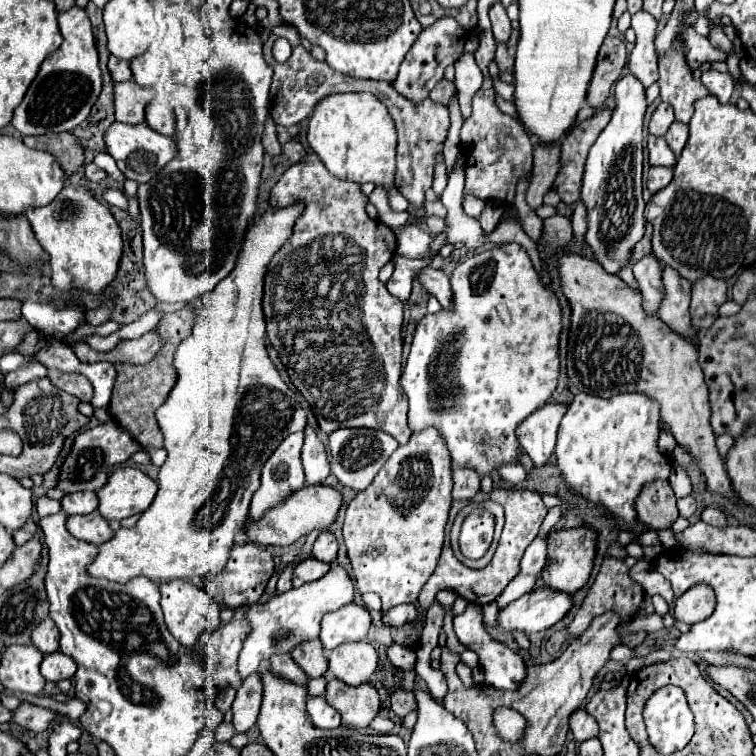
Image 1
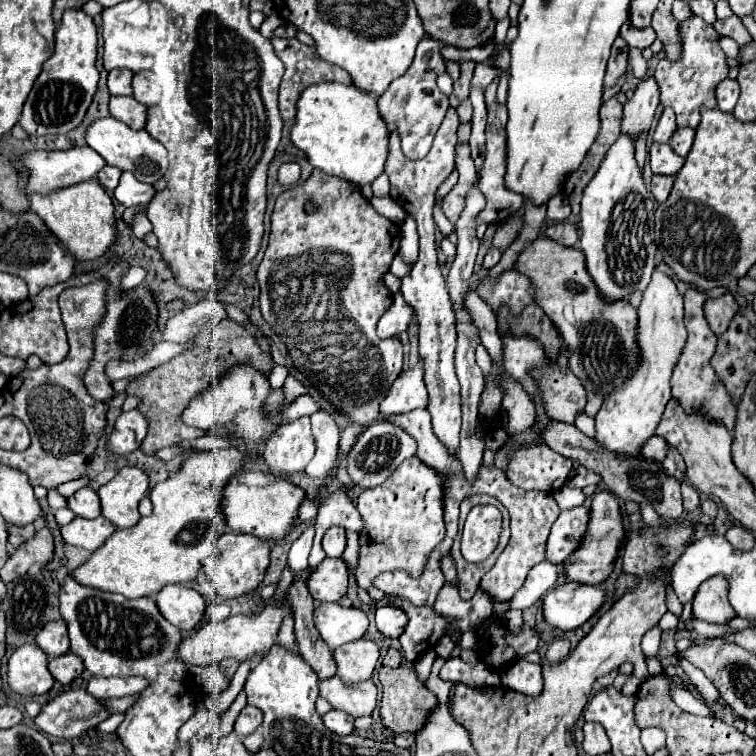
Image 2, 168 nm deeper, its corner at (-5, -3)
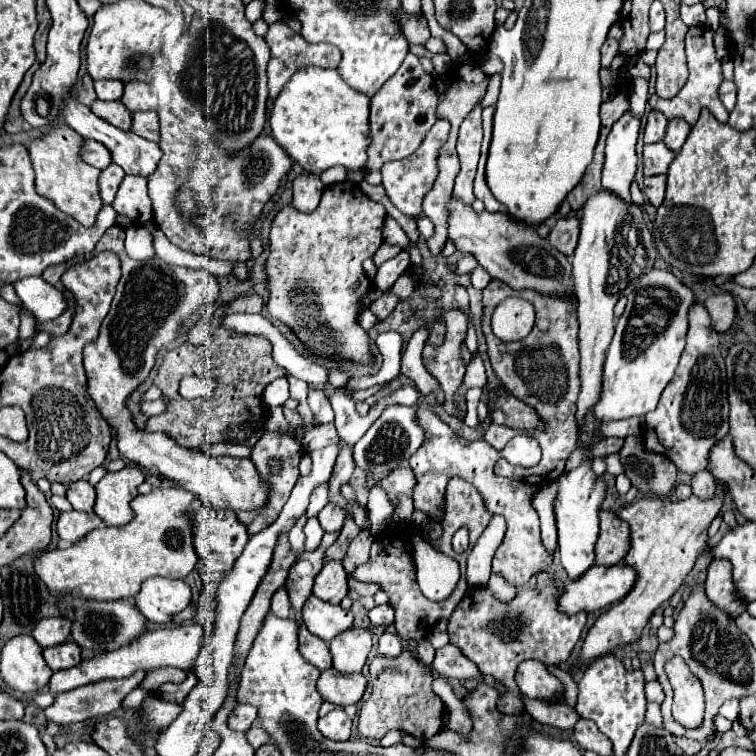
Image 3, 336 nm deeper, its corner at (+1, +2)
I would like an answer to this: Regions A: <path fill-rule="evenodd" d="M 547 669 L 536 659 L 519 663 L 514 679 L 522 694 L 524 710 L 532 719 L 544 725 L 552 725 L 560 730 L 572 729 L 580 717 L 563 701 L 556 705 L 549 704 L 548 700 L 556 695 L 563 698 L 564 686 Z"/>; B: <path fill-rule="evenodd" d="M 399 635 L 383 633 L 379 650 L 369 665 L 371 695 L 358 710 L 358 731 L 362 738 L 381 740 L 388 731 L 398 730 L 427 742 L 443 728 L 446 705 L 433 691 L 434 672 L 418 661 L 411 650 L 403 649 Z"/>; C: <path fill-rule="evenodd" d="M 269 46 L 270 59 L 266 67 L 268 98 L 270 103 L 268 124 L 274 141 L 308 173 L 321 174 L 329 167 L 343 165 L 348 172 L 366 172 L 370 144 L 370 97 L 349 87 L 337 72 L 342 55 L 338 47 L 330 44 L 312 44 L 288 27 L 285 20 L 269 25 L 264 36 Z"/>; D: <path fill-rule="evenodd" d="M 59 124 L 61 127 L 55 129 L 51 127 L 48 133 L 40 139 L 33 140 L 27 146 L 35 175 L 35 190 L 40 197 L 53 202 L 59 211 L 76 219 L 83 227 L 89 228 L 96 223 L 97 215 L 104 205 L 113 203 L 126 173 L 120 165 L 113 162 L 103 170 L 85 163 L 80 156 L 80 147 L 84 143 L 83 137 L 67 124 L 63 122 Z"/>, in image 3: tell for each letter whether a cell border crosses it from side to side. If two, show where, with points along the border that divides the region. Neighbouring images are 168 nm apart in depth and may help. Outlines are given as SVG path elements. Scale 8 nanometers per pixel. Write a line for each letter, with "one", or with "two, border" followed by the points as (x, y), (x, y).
A: two, border (522, 695), (525, 694), (547, 702)
B: two, border (404, 650), (392, 657), (377, 653)
C: two, border (335, 69), (315, 65), (303, 66), (288, 79), (276, 98), (271, 101)
D: two, border (101, 170), (97, 186), (98, 195), (104, 204)

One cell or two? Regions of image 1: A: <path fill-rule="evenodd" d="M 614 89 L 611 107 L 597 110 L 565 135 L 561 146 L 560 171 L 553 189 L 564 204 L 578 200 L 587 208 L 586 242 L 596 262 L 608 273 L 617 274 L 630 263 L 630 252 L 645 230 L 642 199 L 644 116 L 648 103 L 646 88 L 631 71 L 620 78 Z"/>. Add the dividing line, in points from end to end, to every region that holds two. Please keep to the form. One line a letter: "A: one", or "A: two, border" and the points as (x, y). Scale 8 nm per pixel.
A: two, border (611, 107), (609, 120), (597, 134), (588, 150), (581, 181), (581, 199)

